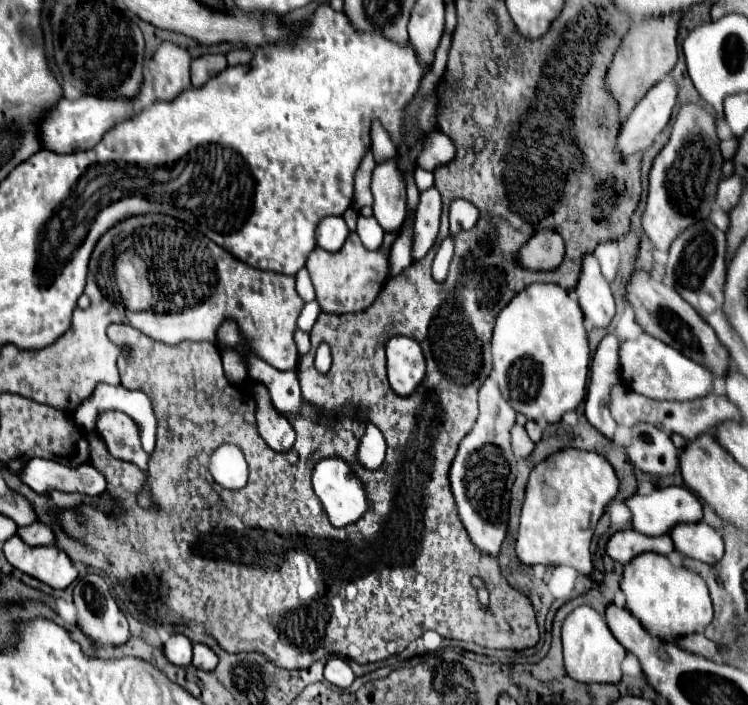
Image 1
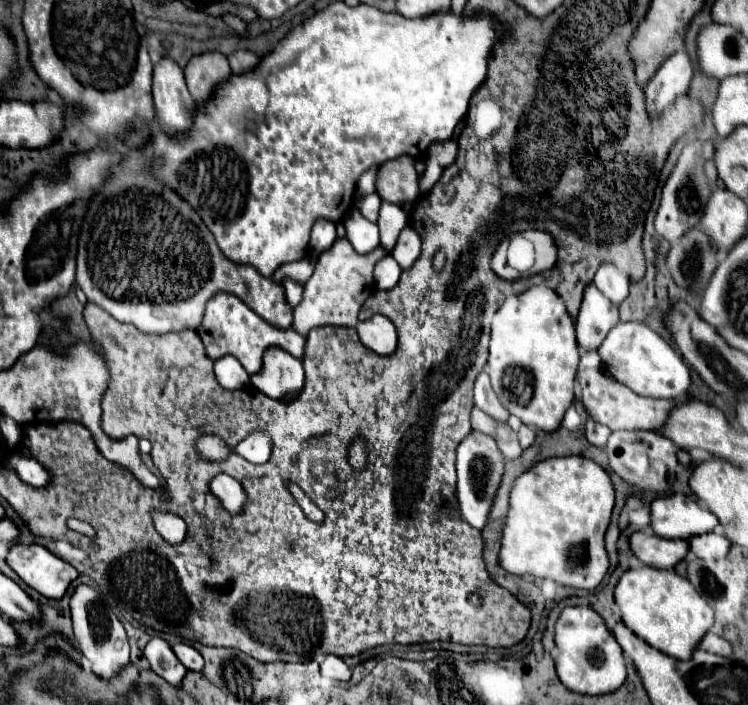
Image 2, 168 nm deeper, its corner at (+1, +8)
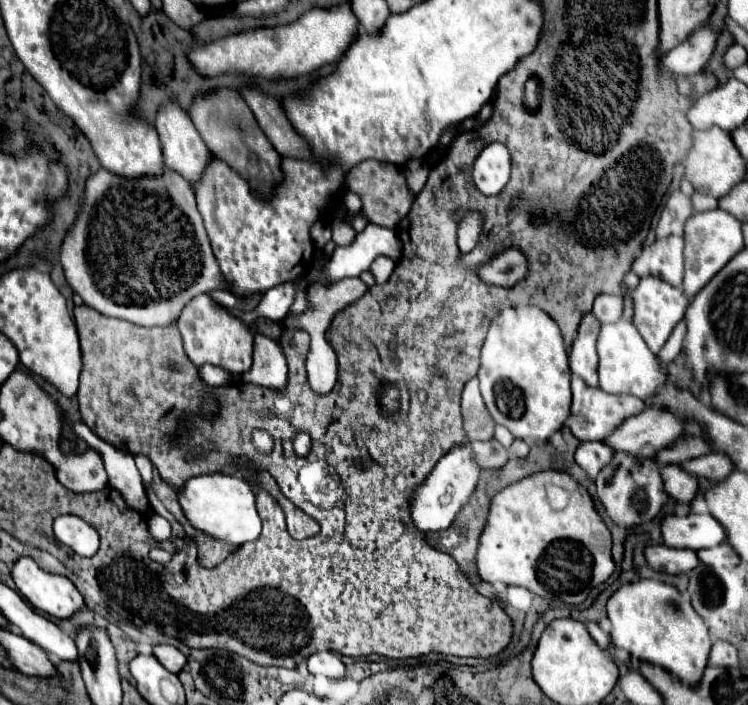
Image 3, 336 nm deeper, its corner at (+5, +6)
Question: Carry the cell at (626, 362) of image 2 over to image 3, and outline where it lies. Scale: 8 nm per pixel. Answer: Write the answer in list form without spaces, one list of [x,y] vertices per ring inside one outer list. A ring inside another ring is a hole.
[[[619,319],[617,323],[609,323],[601,327],[599,341],[597,341],[597,353],[599,353],[599,385],[607,393],[629,393],[635,397],[641,397],[643,401],[653,399],[659,395],[659,389],[667,385],[667,367],[661,363],[661,359],[647,347],[643,337],[639,335],[637,327],[631,321]]]

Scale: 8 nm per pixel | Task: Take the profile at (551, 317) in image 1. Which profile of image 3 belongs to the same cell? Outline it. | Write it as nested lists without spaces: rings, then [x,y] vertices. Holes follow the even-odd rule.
[[[517,305],[499,311],[489,327],[485,345],[481,349],[481,367],[479,367],[481,395],[485,405],[497,425],[507,427],[513,437],[525,439],[527,443],[547,441],[555,431],[559,431],[569,415],[571,407],[571,369],[567,359],[567,347],[561,337],[557,323],[539,307]]]

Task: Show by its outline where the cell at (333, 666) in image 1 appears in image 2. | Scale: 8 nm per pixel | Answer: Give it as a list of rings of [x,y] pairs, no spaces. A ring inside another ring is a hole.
[[[325,655],[319,663],[321,675],[331,677],[335,681],[349,681],[351,679],[351,667],[337,655]]]

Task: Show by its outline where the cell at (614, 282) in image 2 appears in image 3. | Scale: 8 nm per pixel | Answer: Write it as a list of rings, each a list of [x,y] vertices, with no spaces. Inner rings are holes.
[[[599,293],[593,303],[593,313],[601,323],[613,323],[621,317],[623,311],[623,299],[619,295],[611,293]]]

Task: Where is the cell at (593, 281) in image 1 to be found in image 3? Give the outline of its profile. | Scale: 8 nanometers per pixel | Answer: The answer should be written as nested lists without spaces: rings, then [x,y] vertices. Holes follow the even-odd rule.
[[[587,311],[579,323],[577,337],[571,345],[569,365],[571,371],[589,381],[589,385],[597,385],[597,337],[601,323],[597,317]]]

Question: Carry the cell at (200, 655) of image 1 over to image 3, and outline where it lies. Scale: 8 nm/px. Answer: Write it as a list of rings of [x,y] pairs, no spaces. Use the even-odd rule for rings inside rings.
[[[155,645],[153,647],[153,655],[171,673],[181,673],[185,669],[185,655],[177,647],[171,647],[171,645]]]

